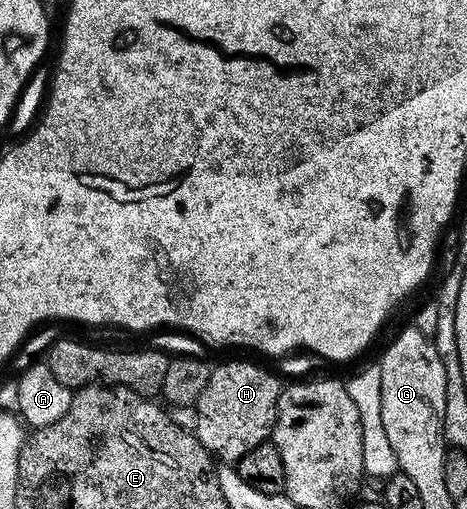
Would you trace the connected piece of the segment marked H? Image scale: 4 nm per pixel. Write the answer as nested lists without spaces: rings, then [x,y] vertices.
[[[226,360],[223,364],[215,363],[210,370],[208,386],[204,386],[204,394],[200,394],[196,405],[197,425],[193,433],[210,453],[211,457],[222,459],[222,462],[237,462],[248,454],[248,450],[256,450],[256,446],[267,443],[274,435],[274,423],[278,421],[278,399],[284,387],[274,372],[253,364],[250,360]]]

